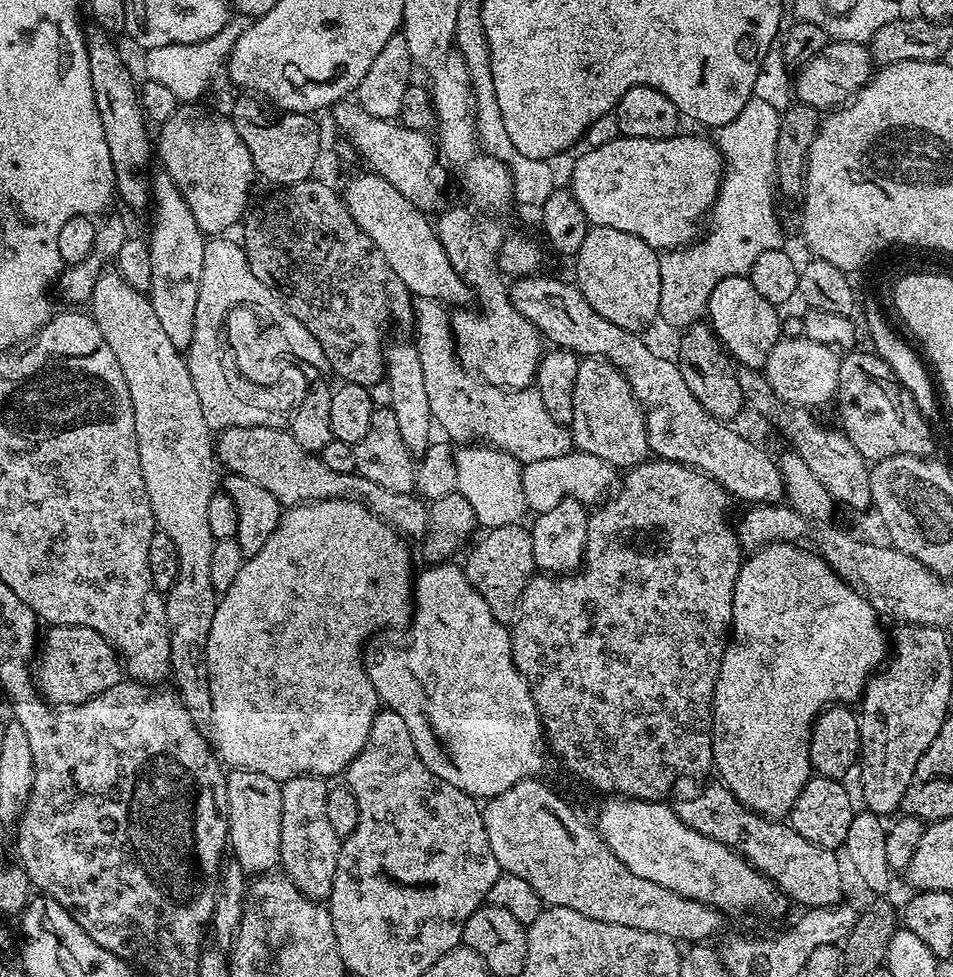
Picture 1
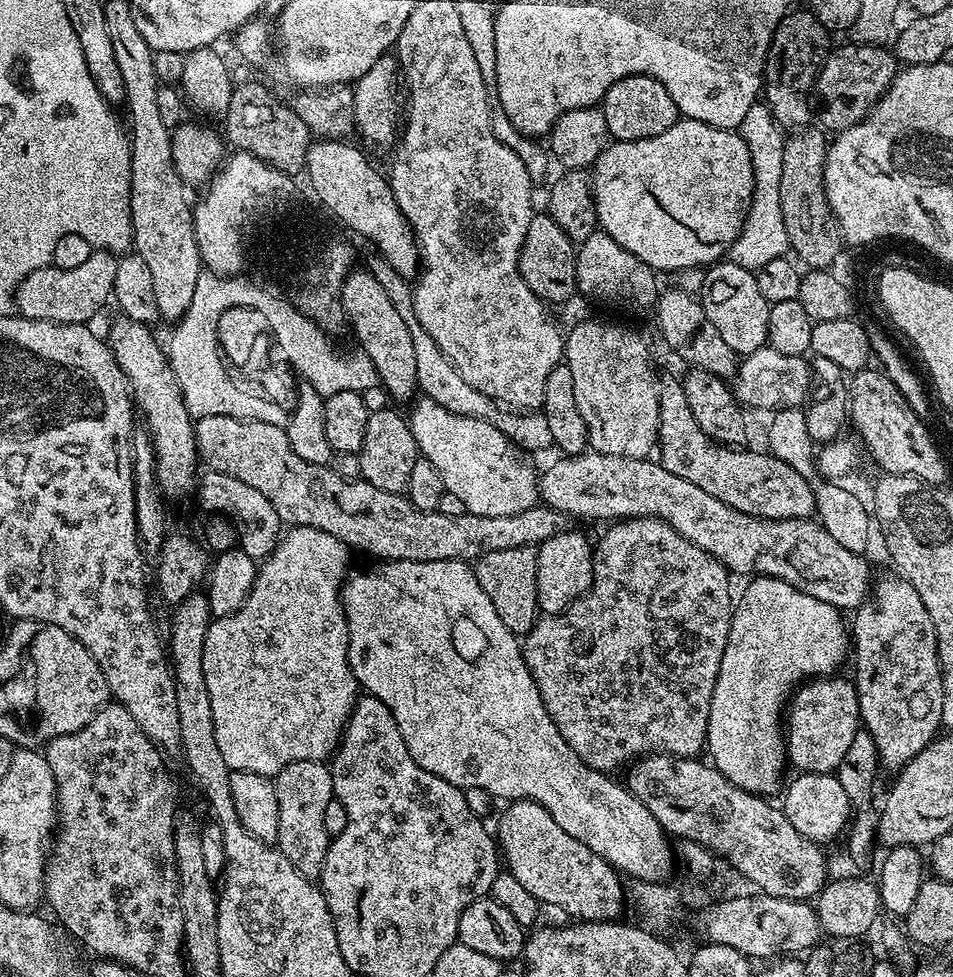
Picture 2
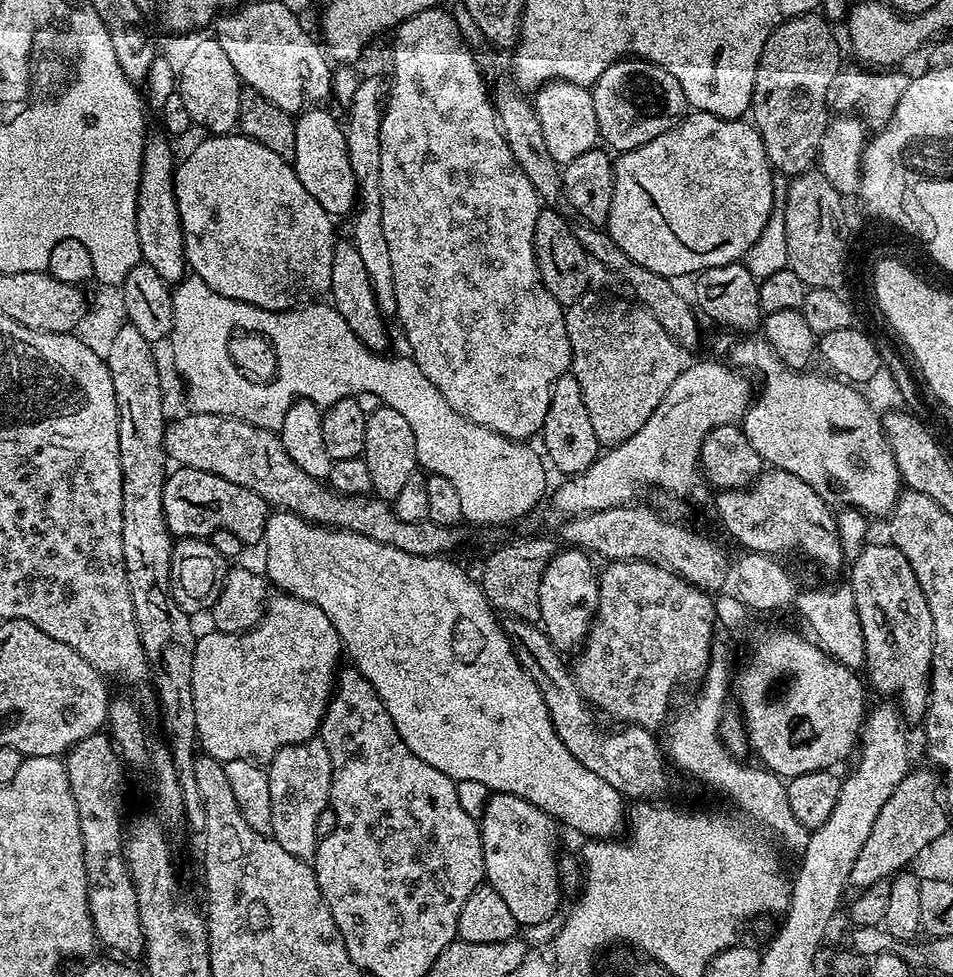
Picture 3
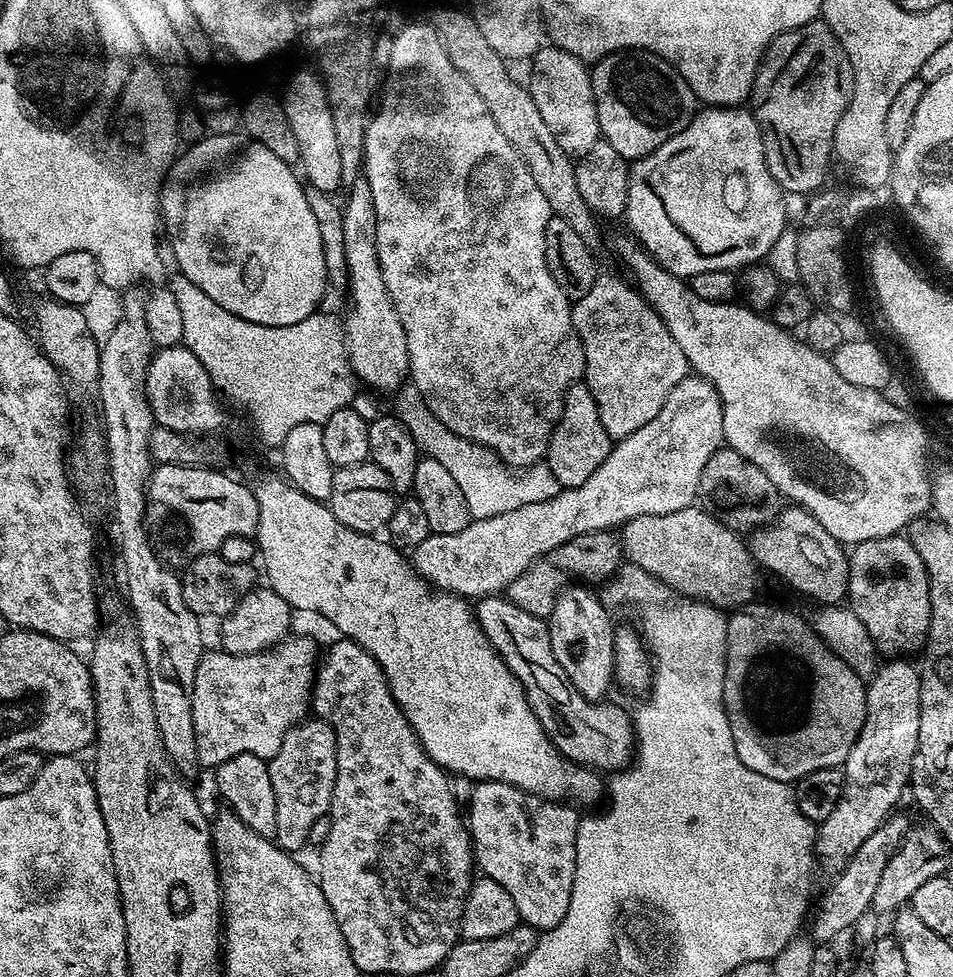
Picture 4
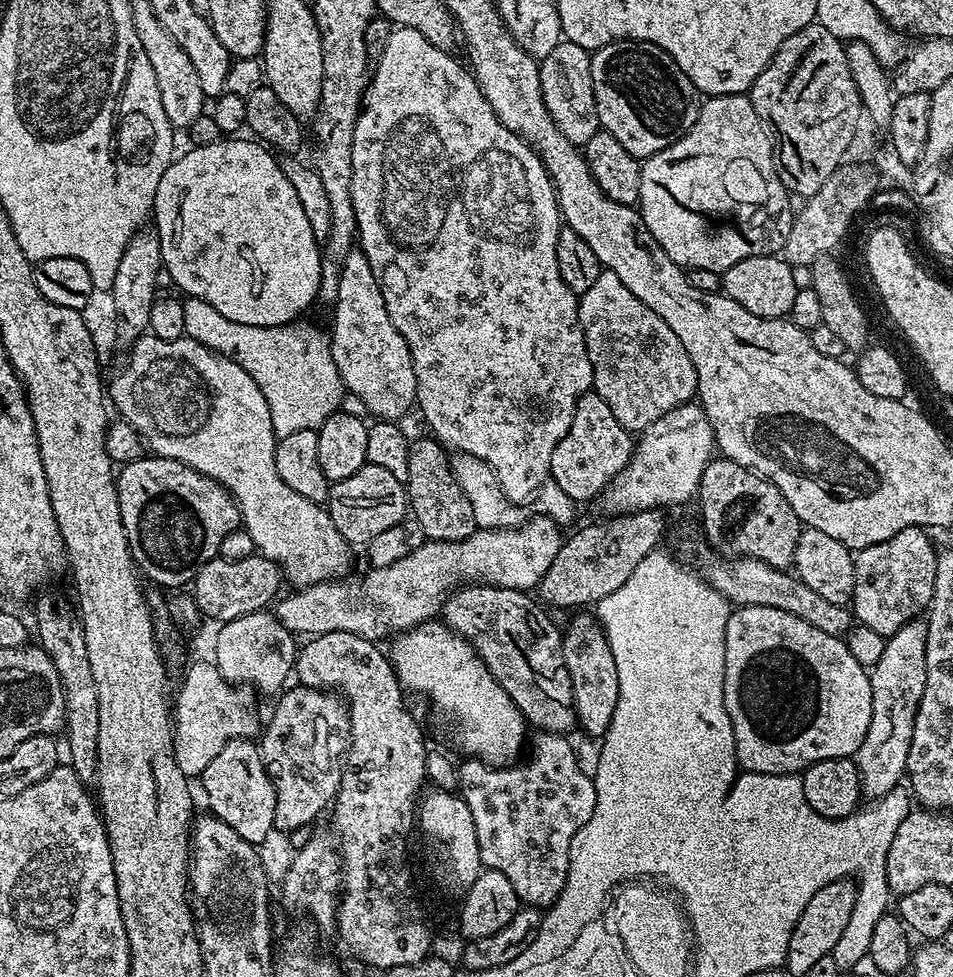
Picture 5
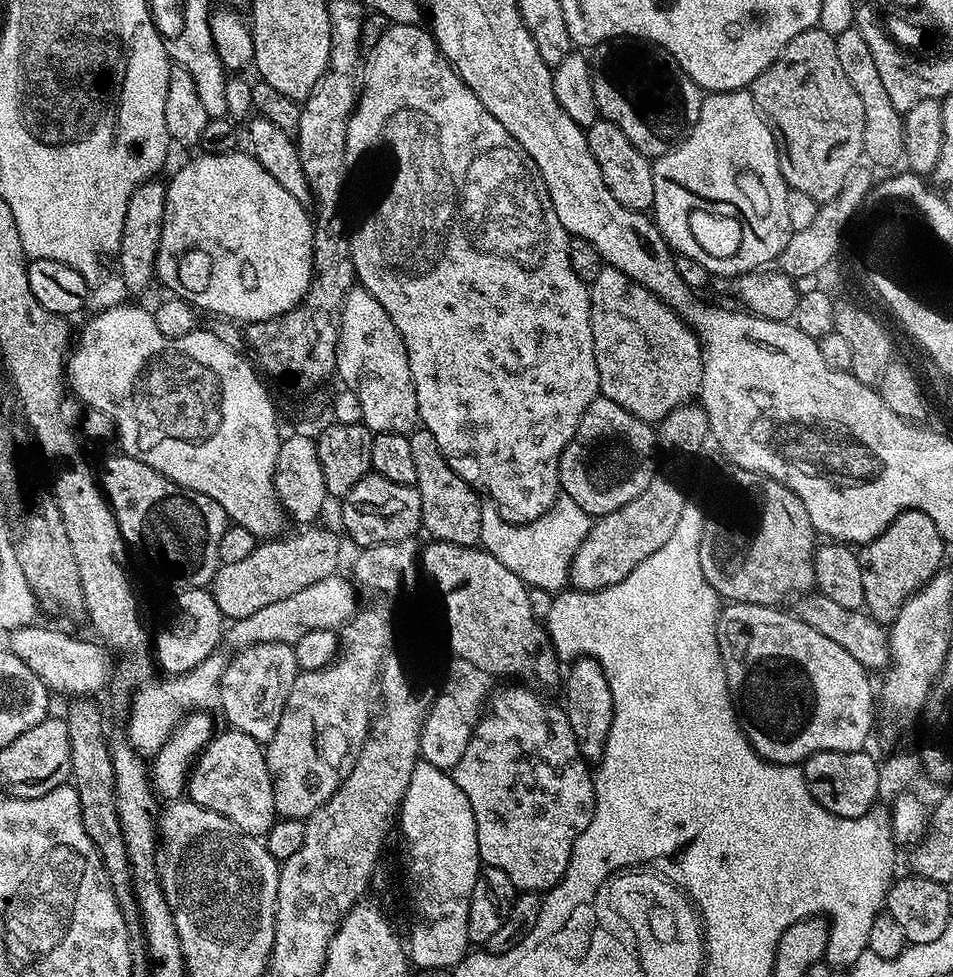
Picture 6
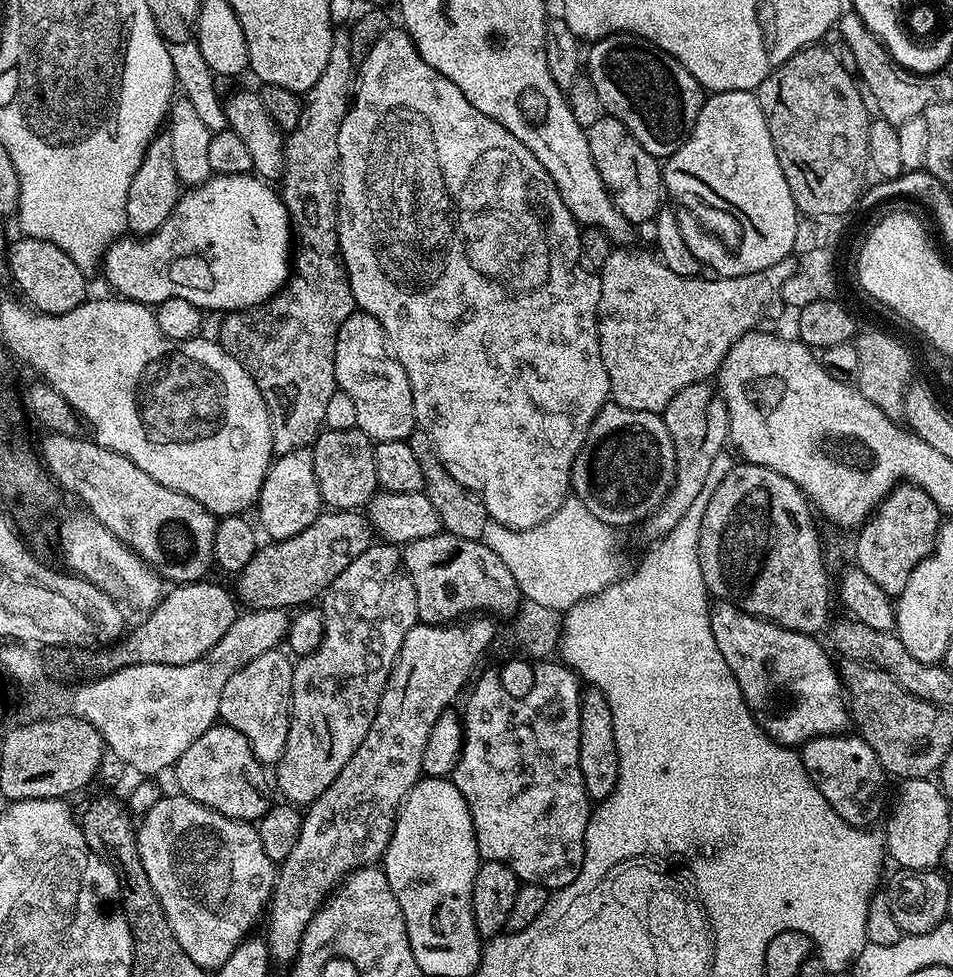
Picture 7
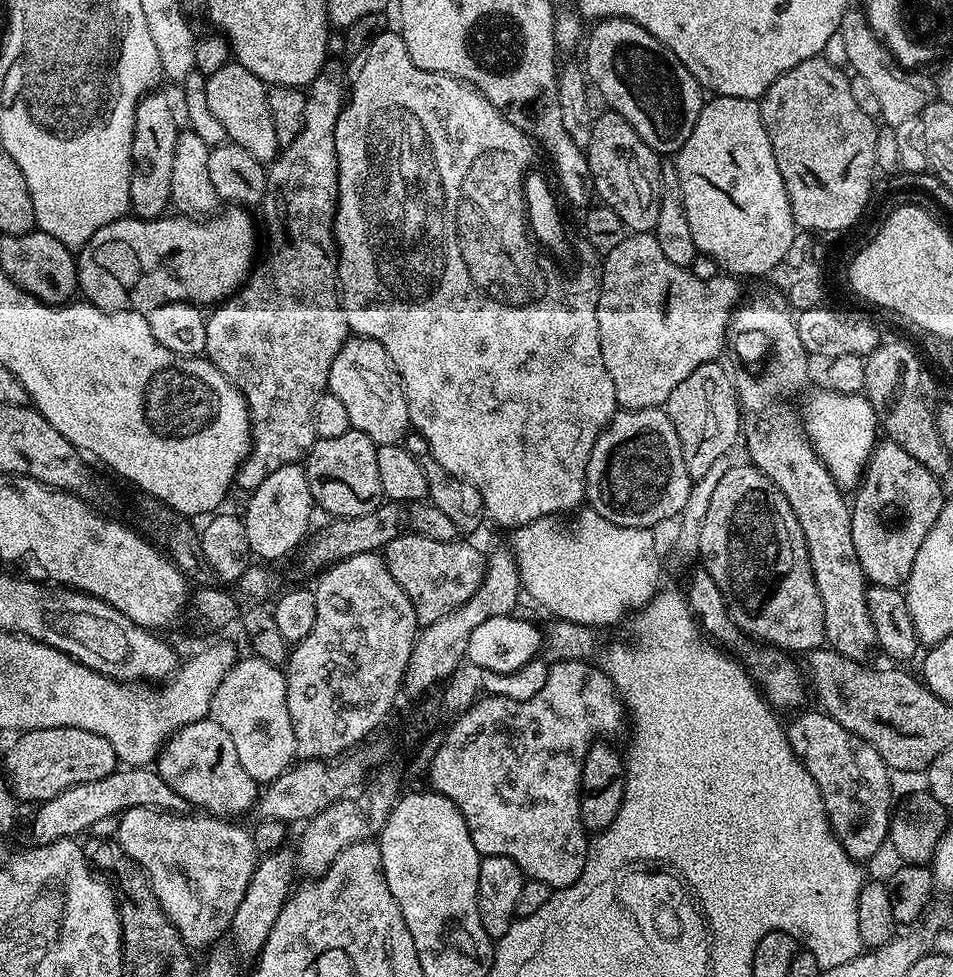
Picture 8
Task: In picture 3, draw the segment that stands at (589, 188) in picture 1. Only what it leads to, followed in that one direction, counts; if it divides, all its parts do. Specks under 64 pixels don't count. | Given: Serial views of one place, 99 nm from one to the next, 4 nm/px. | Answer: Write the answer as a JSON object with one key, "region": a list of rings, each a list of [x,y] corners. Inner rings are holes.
{"region":[[[689,111],[679,126],[674,130],[666,130],[666,134],[658,134],[658,138],[654,138],[654,142],[646,142],[646,146],[638,146],[629,152],[619,153],[615,157],[612,173],[614,174],[614,198],[610,202],[610,218],[606,225],[606,231],[610,234],[610,238],[614,238],[618,250],[622,250],[622,254],[626,254],[626,258],[638,262],[638,266],[646,266],[646,270],[650,270],[654,274],[662,274],[669,278],[688,275],[691,277],[708,268],[717,268],[743,261],[748,255],[748,248],[754,246],[754,242],[758,242],[762,230],[766,230],[766,222],[774,207],[772,191],[774,169],[768,162],[760,131],[744,118],[723,120],[709,112]]]}

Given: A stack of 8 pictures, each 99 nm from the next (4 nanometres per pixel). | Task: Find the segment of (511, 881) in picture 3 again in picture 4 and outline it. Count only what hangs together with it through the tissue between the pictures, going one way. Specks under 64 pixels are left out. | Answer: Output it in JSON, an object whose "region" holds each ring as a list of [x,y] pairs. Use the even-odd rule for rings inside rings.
{"region":[[[481,780],[473,783],[471,788],[468,808],[466,804],[466,823],[472,838],[475,867],[498,882],[498,886],[505,888],[510,898],[514,898],[514,906],[518,906],[523,923],[537,930],[558,926],[558,922],[566,918],[570,894],[574,890],[576,835],[580,829],[581,813],[576,813],[577,809],[571,803],[544,799],[506,782]]]}

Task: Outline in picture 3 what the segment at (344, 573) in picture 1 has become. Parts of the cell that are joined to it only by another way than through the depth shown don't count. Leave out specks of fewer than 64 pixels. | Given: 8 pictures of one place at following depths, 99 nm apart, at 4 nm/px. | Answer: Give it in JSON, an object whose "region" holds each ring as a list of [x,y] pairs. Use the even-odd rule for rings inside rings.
{"region":[[[276,594],[269,599],[264,615],[249,632],[217,632],[208,630],[208,633],[201,635],[196,642],[194,650],[194,670],[192,671],[192,689],[194,690],[194,718],[196,719],[196,738],[203,755],[213,756],[215,760],[227,762],[229,760],[255,760],[267,762],[272,759],[273,754],[286,744],[297,744],[313,739],[320,731],[320,724],[324,721],[324,712],[328,709],[328,702],[332,699],[338,667],[336,663],[342,660],[342,645],[338,630],[318,610],[316,604],[306,602],[297,596],[287,594]]]}

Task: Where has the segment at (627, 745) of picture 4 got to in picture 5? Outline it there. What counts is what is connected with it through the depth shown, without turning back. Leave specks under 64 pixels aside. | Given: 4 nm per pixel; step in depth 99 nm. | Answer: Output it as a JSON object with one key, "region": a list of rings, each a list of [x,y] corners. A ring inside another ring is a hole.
{"region":[[[466,584],[449,596],[442,609],[442,620],[471,644],[472,649],[482,658],[482,662],[486,662],[490,674],[494,674],[498,686],[502,686],[502,690],[510,694],[514,706],[518,706],[525,721],[531,727],[533,724],[533,729],[568,734],[571,733],[571,728],[577,727],[577,722],[572,707],[570,674],[564,665],[562,632],[559,627],[556,629],[555,622],[547,616],[549,613],[530,597],[528,592],[499,588],[493,584]]]}

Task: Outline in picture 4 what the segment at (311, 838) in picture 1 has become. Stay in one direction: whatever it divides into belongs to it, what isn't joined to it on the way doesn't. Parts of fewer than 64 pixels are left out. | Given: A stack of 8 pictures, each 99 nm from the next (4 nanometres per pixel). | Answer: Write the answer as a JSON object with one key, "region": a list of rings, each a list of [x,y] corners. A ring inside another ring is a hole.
{"region":[[[305,718],[295,724],[282,738],[278,746],[278,754],[268,761],[270,786],[274,786],[275,827],[274,840],[285,852],[299,853],[300,847],[308,844],[310,826],[318,822],[318,818],[329,815],[336,781],[336,739],[334,730],[322,719]]]}

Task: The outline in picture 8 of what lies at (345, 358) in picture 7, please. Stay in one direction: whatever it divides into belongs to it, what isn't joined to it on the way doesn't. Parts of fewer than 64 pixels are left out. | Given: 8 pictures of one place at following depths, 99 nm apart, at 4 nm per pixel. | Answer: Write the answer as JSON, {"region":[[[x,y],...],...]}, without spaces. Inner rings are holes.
{"region":[[[349,335],[334,358],[334,366],[330,366],[328,391],[344,403],[352,427],[369,436],[376,445],[399,444],[405,439],[410,428],[406,394],[400,375],[378,342],[365,336]]]}

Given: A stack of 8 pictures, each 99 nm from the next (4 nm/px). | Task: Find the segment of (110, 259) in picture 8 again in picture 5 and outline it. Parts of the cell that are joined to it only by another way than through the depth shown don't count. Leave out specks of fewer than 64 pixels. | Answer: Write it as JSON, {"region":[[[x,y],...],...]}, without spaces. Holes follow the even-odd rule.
{"region":[[[221,138],[210,146],[192,146],[189,152],[175,157],[168,165],[166,174],[158,182],[158,190],[154,198],[154,231],[160,236],[160,249],[164,259],[162,268],[185,297],[197,296],[200,304],[209,304],[218,310],[218,314],[230,318],[230,322],[242,322],[246,326],[266,326],[279,328],[281,324],[293,323],[317,299],[320,291],[321,245],[314,238],[314,230],[310,230],[310,221],[302,211],[302,202],[298,202],[298,194],[294,194],[294,186],[280,169],[280,160],[265,145],[255,139],[238,140],[240,138]]]}

